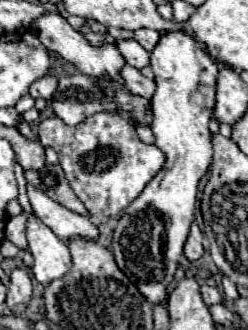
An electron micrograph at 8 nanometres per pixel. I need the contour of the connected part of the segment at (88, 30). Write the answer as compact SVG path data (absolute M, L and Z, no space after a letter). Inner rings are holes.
M85 24L85 30L83 30L83 36L87 38L87 42L91 46L103 46L105 44L105 34L107 34L107 28L101 26L101 24Z

